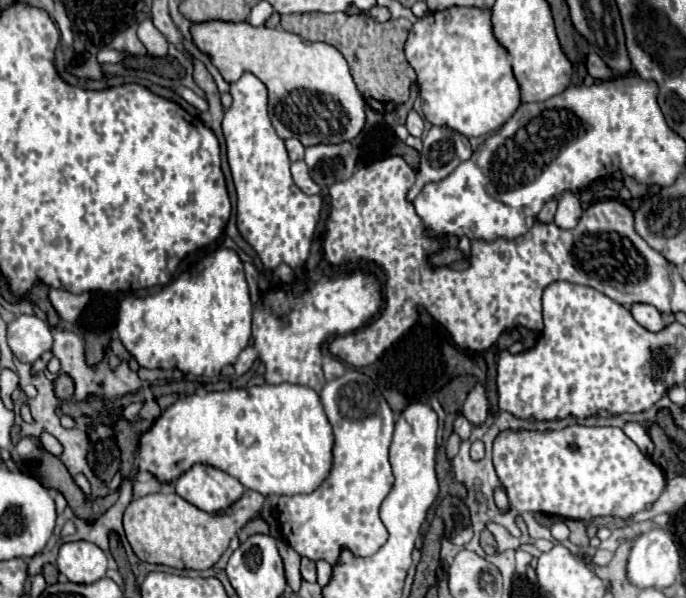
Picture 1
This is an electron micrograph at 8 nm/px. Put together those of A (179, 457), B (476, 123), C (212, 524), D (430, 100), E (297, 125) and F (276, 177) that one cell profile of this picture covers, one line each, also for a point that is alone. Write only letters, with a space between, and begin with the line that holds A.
A
B D
C
E
F

